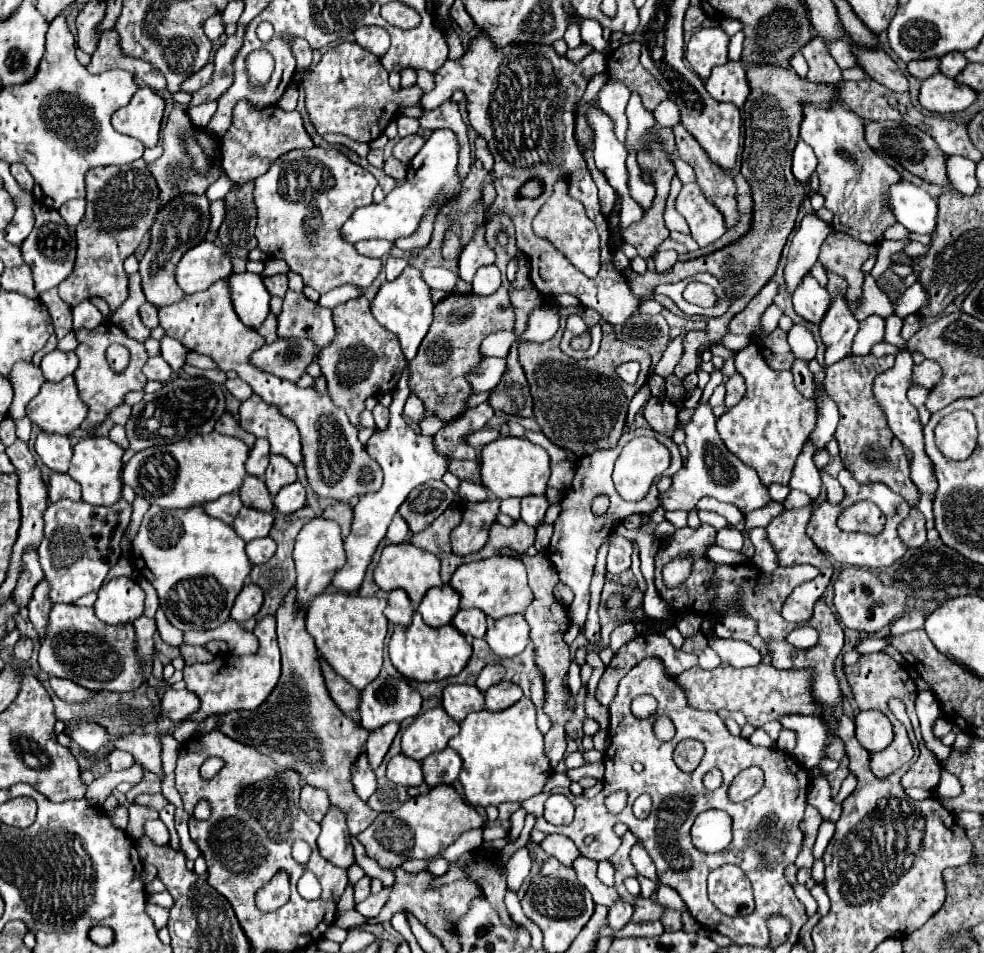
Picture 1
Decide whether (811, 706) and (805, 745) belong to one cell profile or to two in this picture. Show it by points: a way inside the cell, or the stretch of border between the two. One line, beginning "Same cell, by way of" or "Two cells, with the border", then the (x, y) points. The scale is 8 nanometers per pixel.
Two cells, with the border (781, 721), (784, 716), (789, 715), (810, 715), (820, 719), (824, 725), (825, 733), (828, 735), (828, 741), (824, 750), (825, 757)

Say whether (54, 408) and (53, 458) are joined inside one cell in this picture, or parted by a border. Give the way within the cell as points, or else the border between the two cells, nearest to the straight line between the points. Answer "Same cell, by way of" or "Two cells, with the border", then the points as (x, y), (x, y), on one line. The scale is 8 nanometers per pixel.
Two cells, with the border (41, 431), (48, 434), (56, 433), (64, 436), (69, 435)

